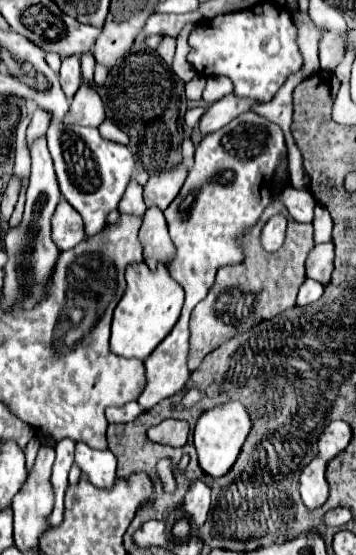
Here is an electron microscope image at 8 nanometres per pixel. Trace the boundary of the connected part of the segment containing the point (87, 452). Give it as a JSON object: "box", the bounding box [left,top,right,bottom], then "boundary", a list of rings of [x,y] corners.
{"box":[75,441,115,489],"boundary":[[[79,441],[75,445],[75,463],[81,467],[81,471],[89,477],[89,481],[95,487],[101,489],[109,489],[115,481],[115,455],[105,449],[91,449],[89,445],[85,445],[83,441]]]}

